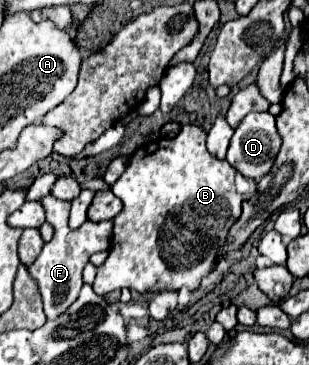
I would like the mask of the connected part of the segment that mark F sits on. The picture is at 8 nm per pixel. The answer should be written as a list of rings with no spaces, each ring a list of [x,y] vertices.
[[[54,196],[42,198],[42,204],[46,204],[46,222],[50,222],[56,232],[50,242],[44,244],[42,254],[34,260],[30,266],[30,274],[38,280],[42,300],[44,300],[44,314],[48,320],[56,320],[60,314],[64,314],[70,304],[78,298],[82,288],[82,268],[90,260],[94,252],[106,250],[111,247],[113,222],[84,222],[80,228],[72,230],[68,226],[70,216],[70,202],[62,202]]]

